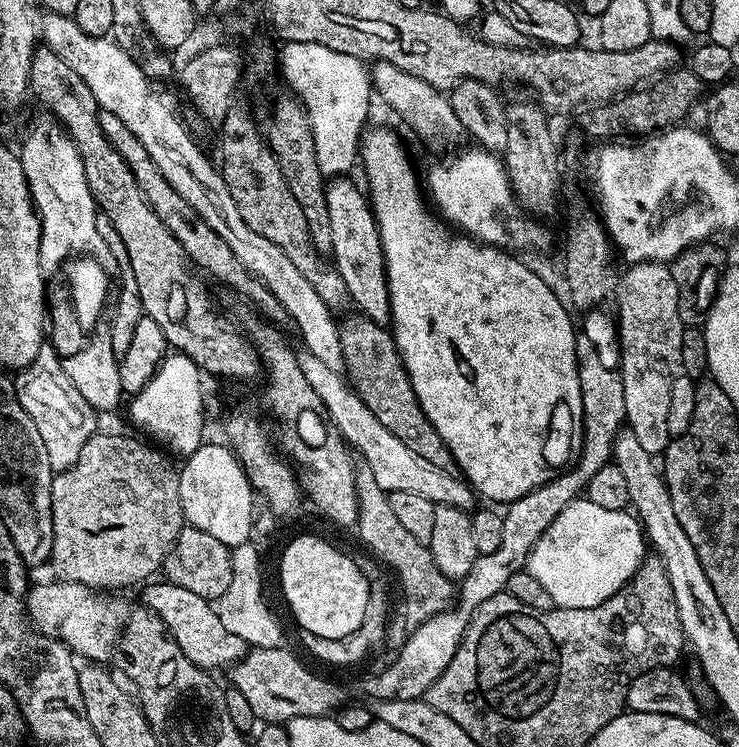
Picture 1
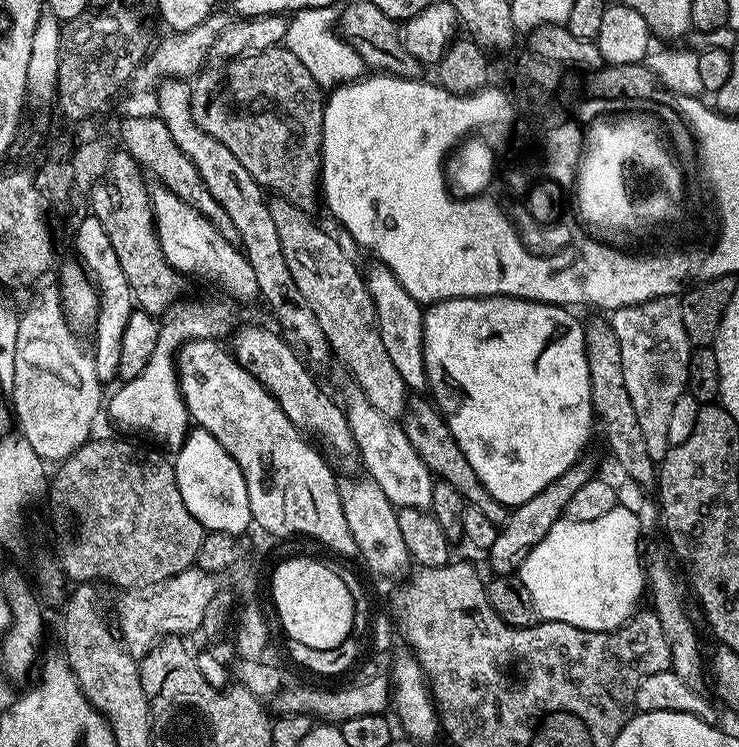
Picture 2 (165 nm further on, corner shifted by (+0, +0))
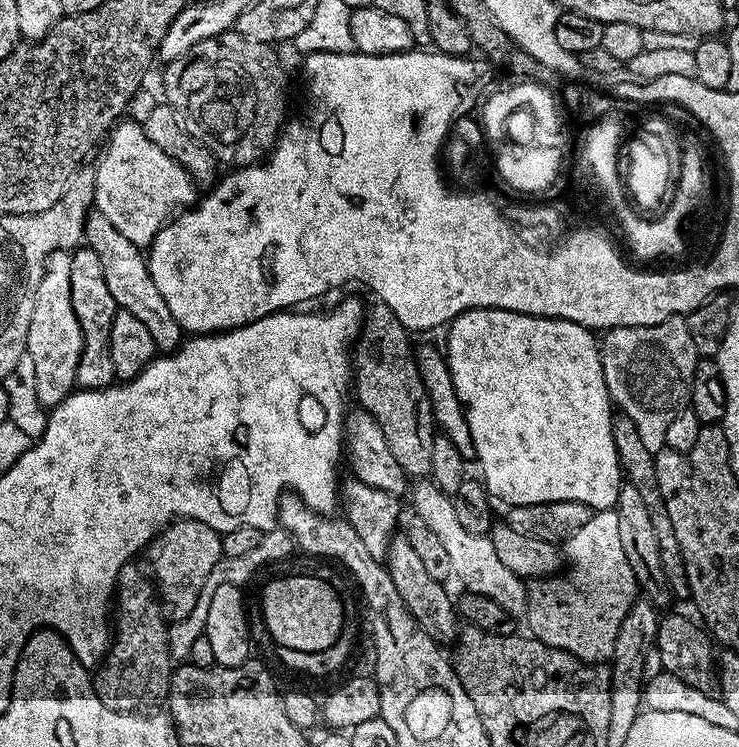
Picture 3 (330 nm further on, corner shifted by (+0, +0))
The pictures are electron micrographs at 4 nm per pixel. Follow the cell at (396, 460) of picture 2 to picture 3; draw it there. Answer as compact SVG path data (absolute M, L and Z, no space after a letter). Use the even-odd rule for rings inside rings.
M431 482L413 483L410 488L411 496L412 508L416 511L415 519L419 523L430 526L430 531L442 542L442 547L446 549L450 557L453 577L457 581L460 579L467 591L482 594L498 602L498 606L502 606L502 610L506 610L509 617L523 617L528 607L528 588L525 581L498 559L498 554L487 535L470 534L458 522L457 511L452 505L453 497L447 496L443 490Z

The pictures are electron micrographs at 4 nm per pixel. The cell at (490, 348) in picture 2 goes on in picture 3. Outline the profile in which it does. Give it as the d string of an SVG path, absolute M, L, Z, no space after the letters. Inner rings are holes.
M465 308L460 316L456 316L447 325L448 332L448 348L446 347L446 359L448 361L448 369L454 378L454 390L458 390L458 398L462 402L462 406L466 410L466 422L470 422L470 435L474 438L474 450L476 451L475 463L480 464L479 475L482 477L482 483L489 493L497 500L505 500L505 505L513 504L541 504L542 502L582 502L586 506L590 506L594 510L612 510L615 509L618 502L618 494L622 483L622 473L620 470L620 459L614 450L614 434L612 433L612 421L614 419L614 405L612 397L608 394L606 386L606 378L602 370L602 362L600 361L600 344L598 343L591 331L583 328L580 324L575 324L569 320L553 320L551 316L527 316L521 312L511 312L505 308Z

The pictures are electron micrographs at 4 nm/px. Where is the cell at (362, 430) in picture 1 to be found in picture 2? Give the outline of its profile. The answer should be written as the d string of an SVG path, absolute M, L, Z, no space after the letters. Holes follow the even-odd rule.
M156 186L151 189L152 217L156 223L156 237L160 243L166 262L181 274L194 272L200 276L205 272L213 276L224 288L229 288L240 300L256 300L259 297L258 278L254 278L254 269L237 245L222 238L211 222L182 201L170 189Z

